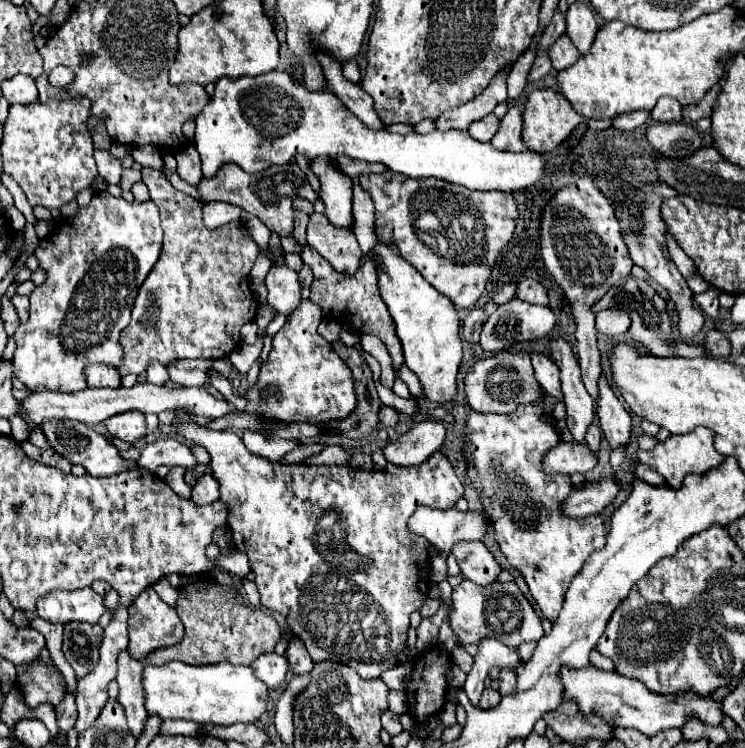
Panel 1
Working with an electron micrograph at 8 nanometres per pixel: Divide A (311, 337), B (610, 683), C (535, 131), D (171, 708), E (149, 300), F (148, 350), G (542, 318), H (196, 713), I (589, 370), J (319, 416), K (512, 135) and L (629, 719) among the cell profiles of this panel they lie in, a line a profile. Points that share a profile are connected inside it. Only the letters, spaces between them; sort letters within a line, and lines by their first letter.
A J
B L
C
D H
E F
G
I
K

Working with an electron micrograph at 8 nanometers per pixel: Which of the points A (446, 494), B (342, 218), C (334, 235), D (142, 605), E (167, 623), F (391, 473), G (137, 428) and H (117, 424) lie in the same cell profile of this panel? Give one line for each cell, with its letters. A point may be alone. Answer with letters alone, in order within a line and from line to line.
A F
B
C
D E
G H

